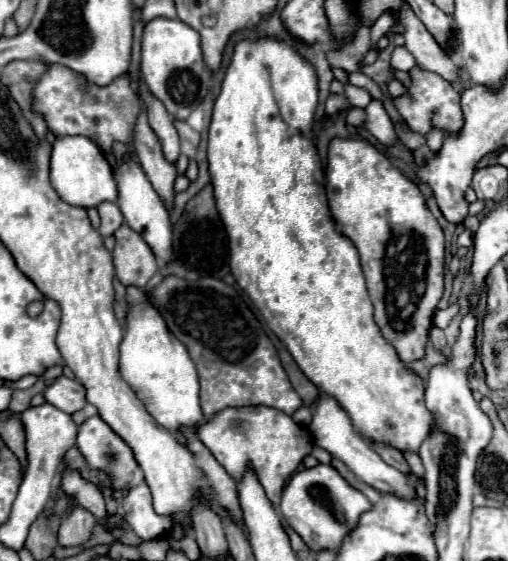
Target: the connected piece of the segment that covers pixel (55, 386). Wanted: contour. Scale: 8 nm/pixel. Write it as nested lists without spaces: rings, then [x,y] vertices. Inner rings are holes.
[[[60,375],[58,379],[54,379],[44,389],[44,399],[46,399],[46,403],[50,403],[50,405],[54,405],[60,411],[70,413],[70,415],[86,405],[84,387],[78,381],[68,379],[64,375]]]

